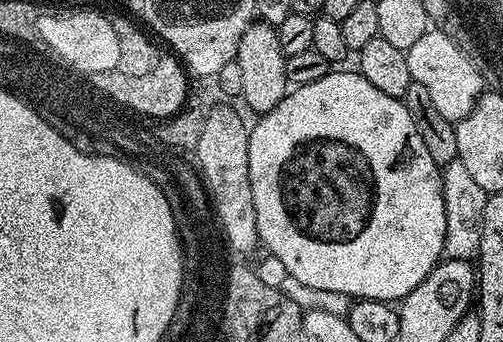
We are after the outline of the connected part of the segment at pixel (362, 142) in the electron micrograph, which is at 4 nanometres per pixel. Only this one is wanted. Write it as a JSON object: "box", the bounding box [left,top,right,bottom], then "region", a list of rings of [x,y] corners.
{"box":[248,71,446,303],"region":[[[330,71],[326,75],[322,75],[322,79],[314,79],[314,83],[309,85],[297,85],[293,88],[279,103],[272,108],[269,113],[257,116],[255,118],[256,126],[253,124],[248,130],[248,150],[250,151],[250,195],[254,199],[254,215],[258,219],[258,235],[260,236],[260,245],[268,248],[270,252],[276,256],[276,261],[285,270],[287,276],[298,279],[298,283],[306,283],[306,287],[318,287],[322,291],[338,291],[344,293],[349,299],[363,299],[365,301],[386,301],[396,303],[403,299],[406,295],[410,295],[410,291],[414,291],[414,287],[418,287],[418,283],[422,283],[422,279],[426,279],[426,275],[430,275],[430,271],[441,258],[444,257],[444,240],[446,239],[446,203],[442,195],[442,176],[441,166],[430,155],[430,151],[426,151],[426,143],[422,143],[422,135],[418,135],[418,127],[414,127],[414,119],[410,115],[410,111],[405,107],[403,100],[399,97],[391,97],[385,95],[384,92],[378,91],[378,87],[366,83],[366,79],[358,71],[352,73],[336,73]]]}

